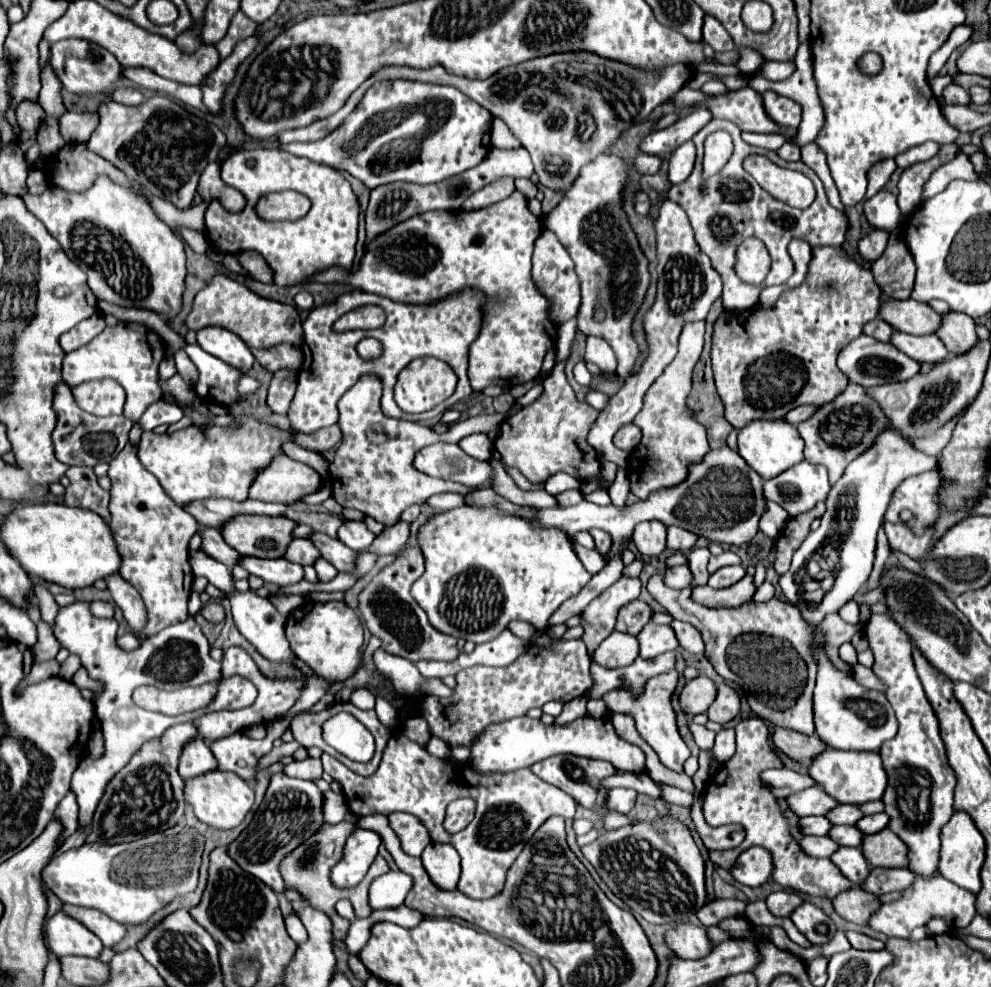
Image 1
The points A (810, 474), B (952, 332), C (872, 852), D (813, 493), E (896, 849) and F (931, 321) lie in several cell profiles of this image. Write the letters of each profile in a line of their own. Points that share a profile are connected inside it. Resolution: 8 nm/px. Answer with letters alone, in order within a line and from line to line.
A D
B
C E
F

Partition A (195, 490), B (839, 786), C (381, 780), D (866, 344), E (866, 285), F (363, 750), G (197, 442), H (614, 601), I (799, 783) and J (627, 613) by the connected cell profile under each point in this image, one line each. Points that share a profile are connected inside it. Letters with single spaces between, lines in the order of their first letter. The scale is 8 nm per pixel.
A G
B
C
D
E
F
H
I
J

